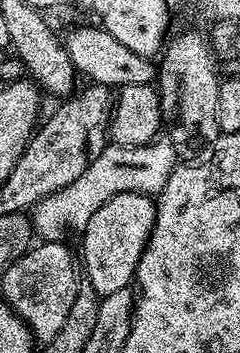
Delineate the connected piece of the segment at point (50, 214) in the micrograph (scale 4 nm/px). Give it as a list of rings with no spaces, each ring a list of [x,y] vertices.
[[[160,138],[150,144],[124,147],[108,144],[104,151],[93,157],[84,173],[67,187],[46,195],[30,210],[34,233],[43,241],[59,241],[64,230],[85,231],[92,214],[116,194],[144,193],[156,196],[162,192],[167,180],[176,167],[178,155],[167,139]]]

